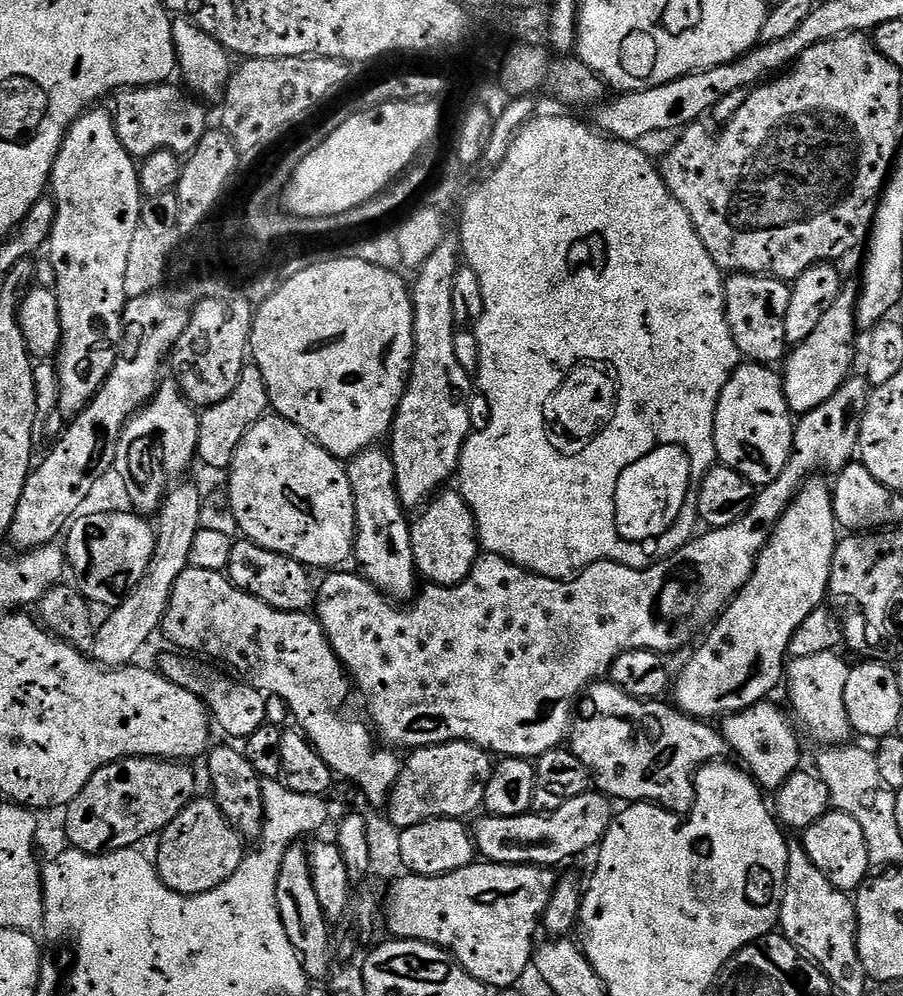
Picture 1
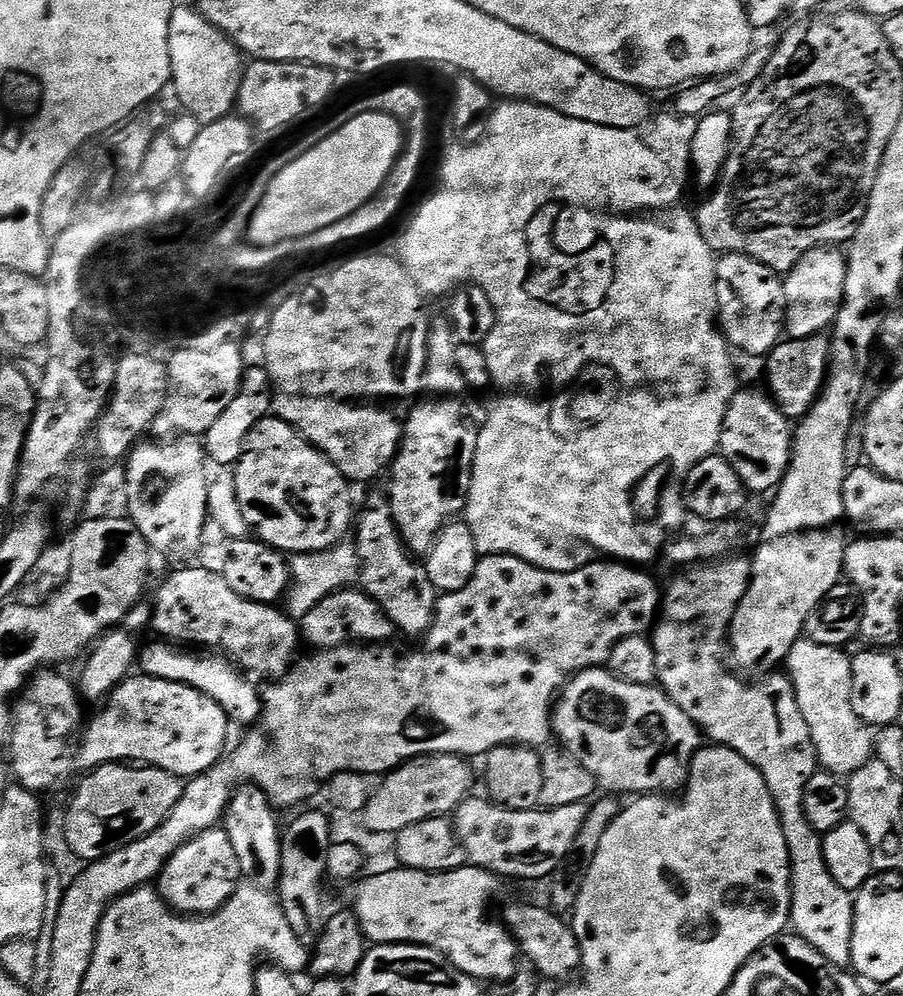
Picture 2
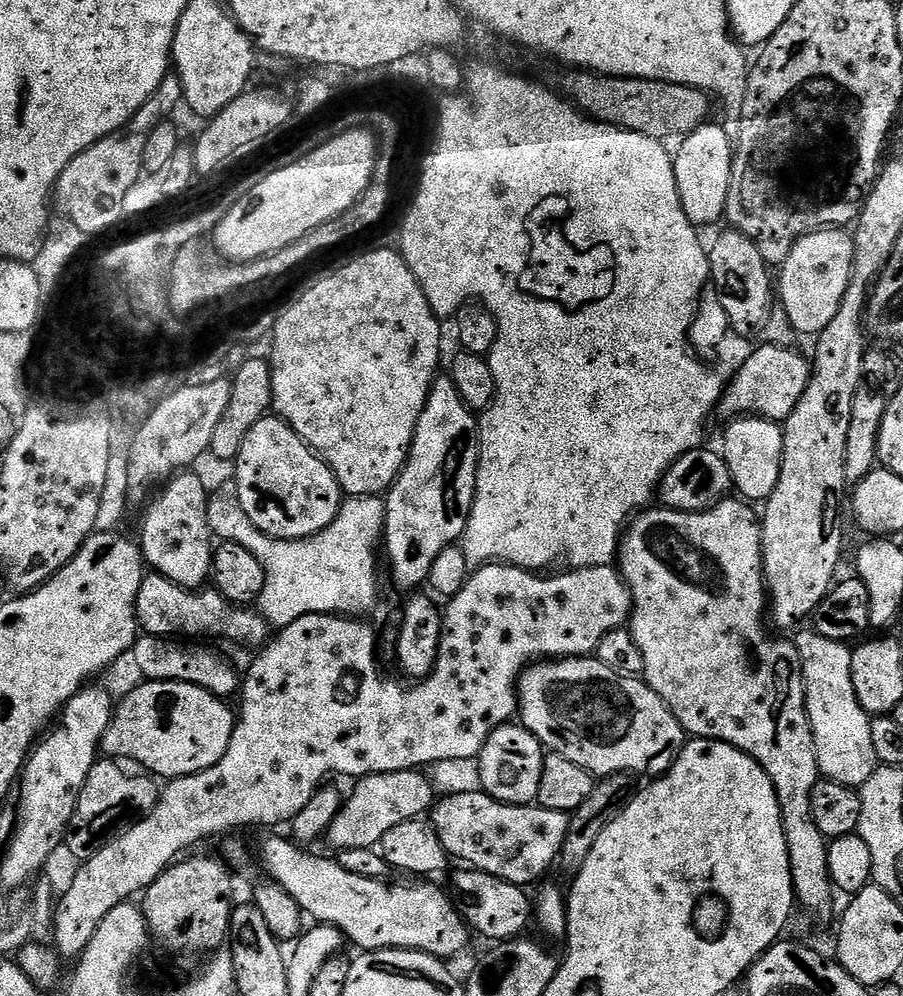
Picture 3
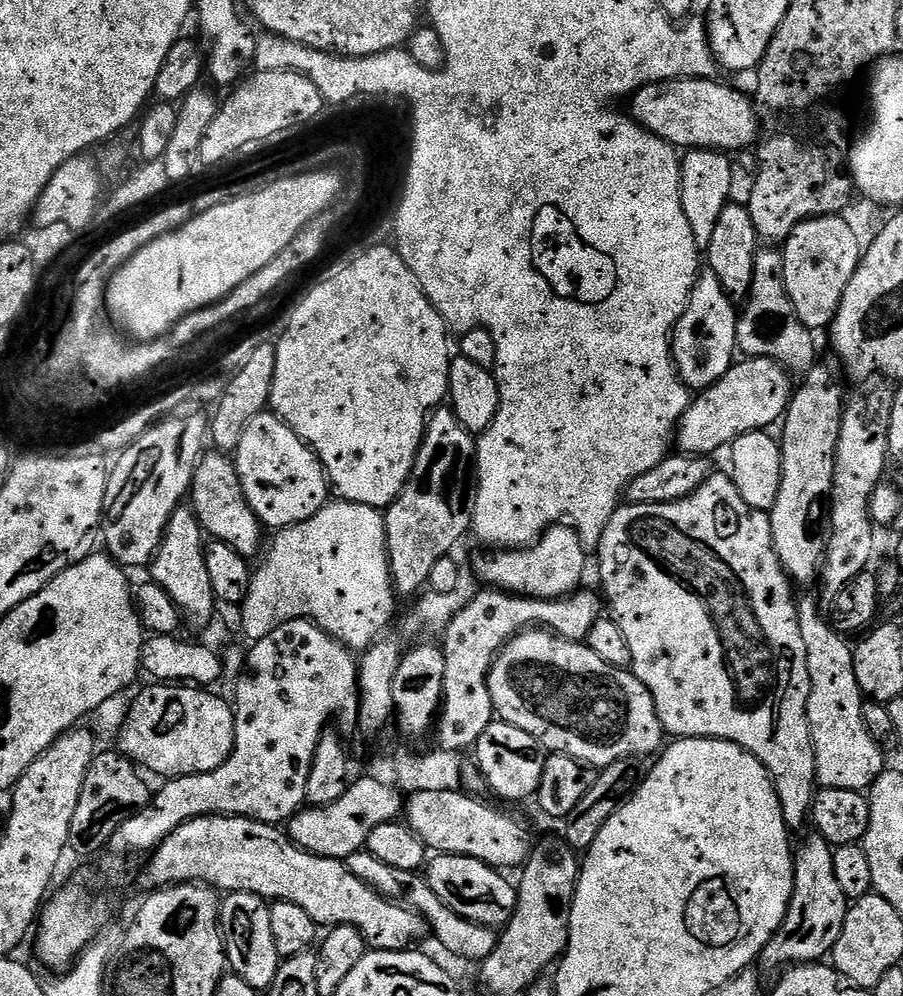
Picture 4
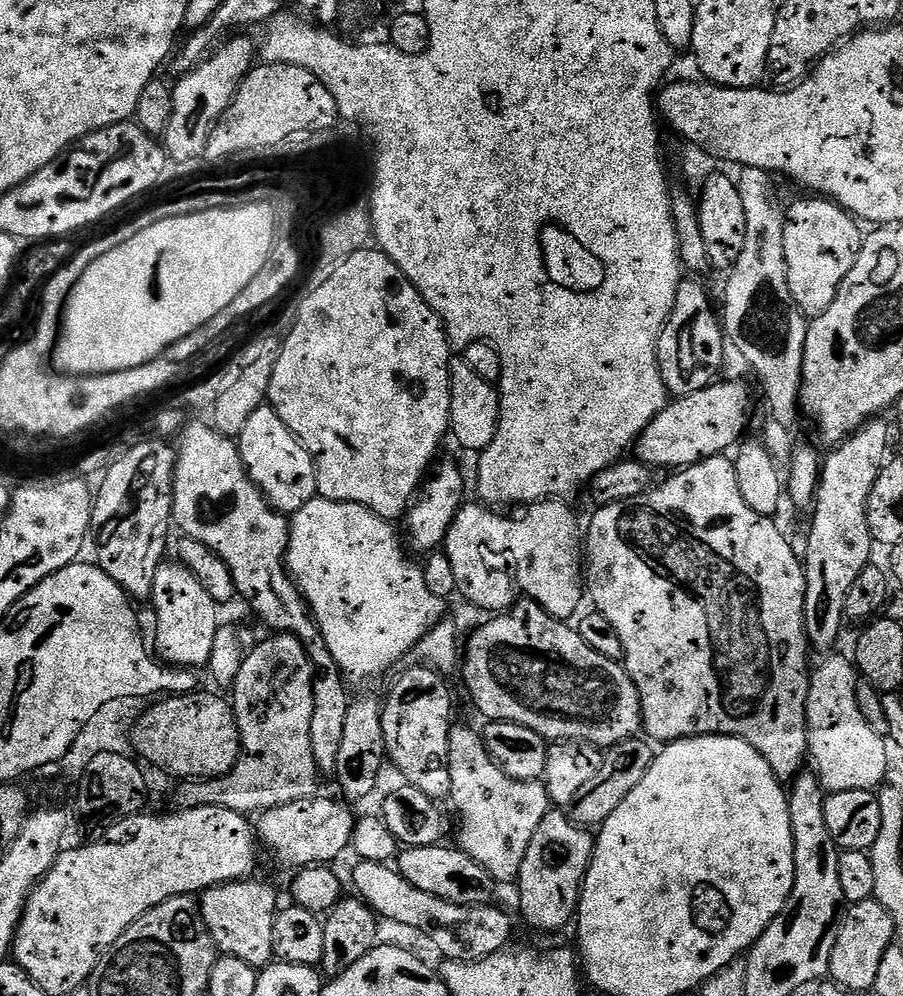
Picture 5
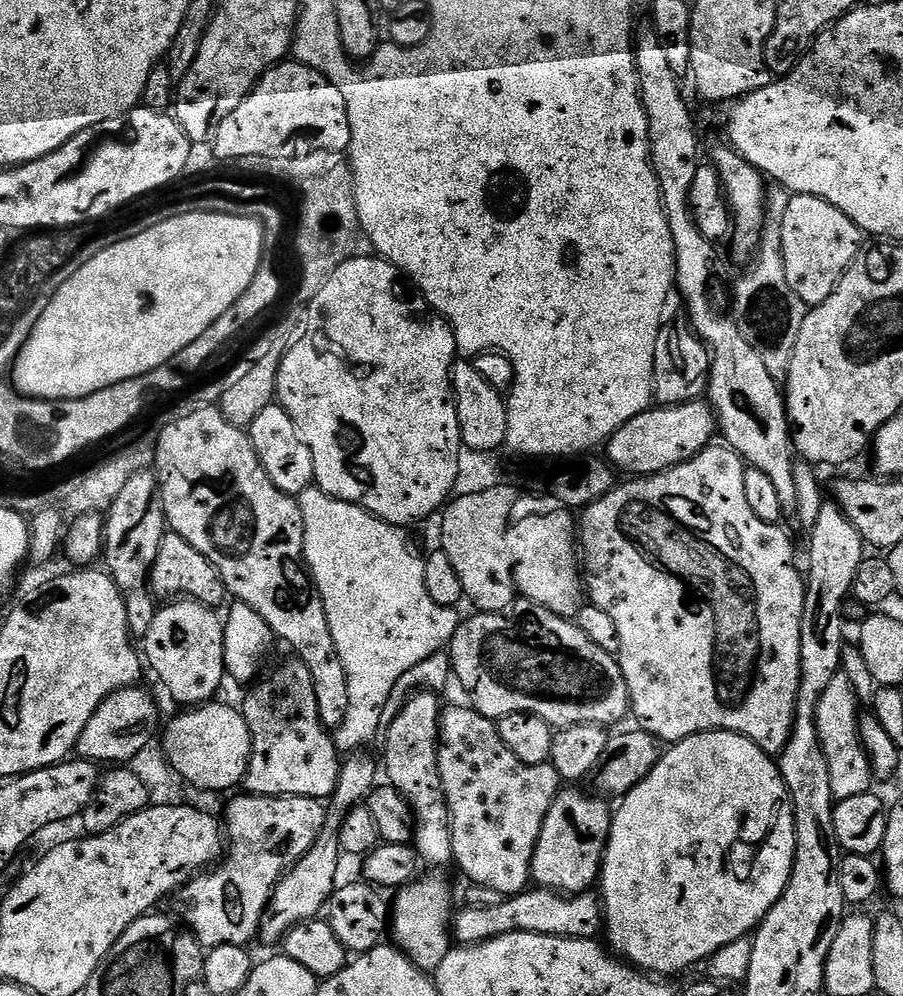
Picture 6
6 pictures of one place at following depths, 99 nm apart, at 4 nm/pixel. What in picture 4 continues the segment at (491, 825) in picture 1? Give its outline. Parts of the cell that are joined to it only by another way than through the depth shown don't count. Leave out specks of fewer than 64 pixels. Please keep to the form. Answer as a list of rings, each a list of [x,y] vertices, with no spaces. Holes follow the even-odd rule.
[[[464,790],[413,792],[407,797],[402,812],[405,817],[408,815],[406,823],[424,843],[425,849],[478,858],[492,868],[519,869],[534,847],[534,836],[528,833],[522,821],[483,804],[480,798]]]

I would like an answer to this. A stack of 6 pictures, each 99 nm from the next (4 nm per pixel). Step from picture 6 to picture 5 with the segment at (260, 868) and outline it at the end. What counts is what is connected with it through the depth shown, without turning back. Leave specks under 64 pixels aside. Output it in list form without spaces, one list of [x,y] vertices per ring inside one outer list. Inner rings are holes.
[[[317,794],[259,813],[254,831],[263,851],[265,848],[284,868],[303,870],[331,865],[331,860],[336,860],[344,851],[349,851],[358,819],[347,803],[336,800],[327,800],[323,794]],[[256,879],[234,880],[231,884],[208,888],[199,897],[198,903],[200,917],[206,922],[217,949],[223,955],[242,958],[242,962],[250,962],[252,968],[263,970],[274,960],[272,939],[278,903],[275,890]]]

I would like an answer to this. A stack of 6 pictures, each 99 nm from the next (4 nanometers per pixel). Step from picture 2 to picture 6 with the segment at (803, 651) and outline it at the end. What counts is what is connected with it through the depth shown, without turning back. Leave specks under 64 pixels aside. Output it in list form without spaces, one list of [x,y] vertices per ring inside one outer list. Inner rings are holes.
[[[847,683],[832,684],[822,694],[822,702],[818,702],[818,738],[822,742],[822,750],[826,754],[826,766],[830,766],[830,790],[833,801],[854,798],[854,794],[866,794],[872,791],[874,777],[867,752],[859,738],[858,701]]]

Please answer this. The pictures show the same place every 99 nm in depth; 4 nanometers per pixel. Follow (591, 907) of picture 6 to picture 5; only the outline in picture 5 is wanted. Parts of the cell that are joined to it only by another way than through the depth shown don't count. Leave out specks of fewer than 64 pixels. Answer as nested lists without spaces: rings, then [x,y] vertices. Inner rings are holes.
[[[365,860],[356,862],[352,868],[352,888],[356,891],[353,893],[365,904],[369,904],[381,921],[389,920],[392,924],[401,924],[404,928],[413,928],[414,931],[421,932],[444,955],[445,961],[481,960],[487,956],[493,956],[495,952],[503,952],[509,947],[512,920],[502,909],[496,908],[495,903],[474,906],[451,904],[442,898],[434,898],[434,894],[426,894],[426,890],[418,890],[418,886],[410,886],[410,882],[406,882],[406,878],[402,878],[402,874],[395,867]]]

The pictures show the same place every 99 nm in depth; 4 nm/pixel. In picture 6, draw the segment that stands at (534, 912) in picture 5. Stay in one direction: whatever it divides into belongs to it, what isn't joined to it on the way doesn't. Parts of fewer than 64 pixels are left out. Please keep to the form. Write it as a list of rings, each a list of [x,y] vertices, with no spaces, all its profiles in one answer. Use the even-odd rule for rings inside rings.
[[[562,790],[554,798],[546,814],[546,822],[542,822],[542,834],[538,838],[532,859],[532,880],[539,887],[568,896],[578,896],[589,891],[599,881],[613,809],[607,799],[591,795]]]

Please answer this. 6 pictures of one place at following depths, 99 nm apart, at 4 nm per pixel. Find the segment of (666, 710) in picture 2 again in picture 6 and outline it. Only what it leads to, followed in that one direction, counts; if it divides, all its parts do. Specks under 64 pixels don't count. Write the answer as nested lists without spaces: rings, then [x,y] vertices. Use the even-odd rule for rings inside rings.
[[[528,602],[523,606],[525,608],[517,607],[511,614],[473,614],[452,635],[451,671],[455,683],[464,687],[467,703],[489,720],[499,721],[500,717],[510,714],[530,714],[542,718],[556,730],[583,724],[613,726],[624,715],[627,717],[630,705],[619,659],[594,646],[571,619],[558,617],[542,605]]]

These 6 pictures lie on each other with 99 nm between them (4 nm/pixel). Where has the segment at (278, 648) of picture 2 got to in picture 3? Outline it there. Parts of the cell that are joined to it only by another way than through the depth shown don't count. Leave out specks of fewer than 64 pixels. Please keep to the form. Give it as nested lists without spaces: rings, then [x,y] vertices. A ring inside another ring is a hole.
[[[149,571],[145,575],[136,599],[136,623],[145,636],[165,638],[187,638],[196,642],[199,636],[221,636],[236,644],[245,644],[251,650],[259,650],[270,639],[270,626],[259,611],[251,607],[234,606],[222,593],[208,586],[203,590],[183,588],[170,578]]]

